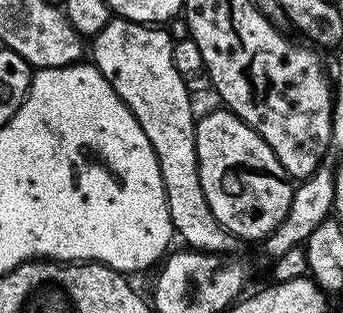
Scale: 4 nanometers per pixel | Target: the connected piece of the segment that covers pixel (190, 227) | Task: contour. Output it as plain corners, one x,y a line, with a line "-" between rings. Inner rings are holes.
112,16
109,23
98,33
89,45
89,57
96,69
109,79
113,91
133,111
137,123
141,123
141,131
149,138
149,143
157,155
157,167
161,167
161,183
165,187
165,199
169,203
169,219
171,228
184,241
188,250
203,253
238,254
240,238
229,232
213,215
207,205
205,191
201,187
201,175
197,163
197,143
195,142
195,123
197,113
191,110
191,93
187,90
187,81
179,74
175,66
176,42
171,40
168,30
154,25
145,25
137,21
126,21
124,17

